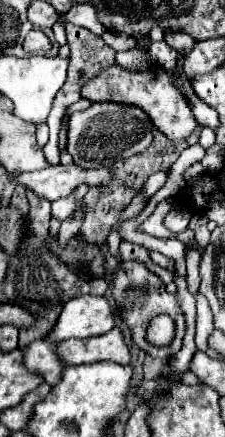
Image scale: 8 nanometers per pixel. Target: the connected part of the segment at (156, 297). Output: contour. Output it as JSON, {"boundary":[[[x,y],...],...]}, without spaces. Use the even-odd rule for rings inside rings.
{"boundary":[[[122,261],[114,269],[114,275],[112,275],[112,297],[116,301],[118,315],[130,329],[132,345],[136,345],[140,351],[144,351],[152,357],[160,357],[160,359],[170,359],[174,353],[178,353],[178,349],[182,347],[182,337],[186,333],[186,323],[182,317],[182,309],[178,309],[178,301],[174,301],[174,295],[166,291],[166,285],[162,283],[162,279],[156,273],[150,273],[150,269],[146,269],[146,265],[138,265],[138,261]],[[160,313],[168,313],[178,325],[176,337],[168,347],[154,347],[144,339],[150,319]]]}

